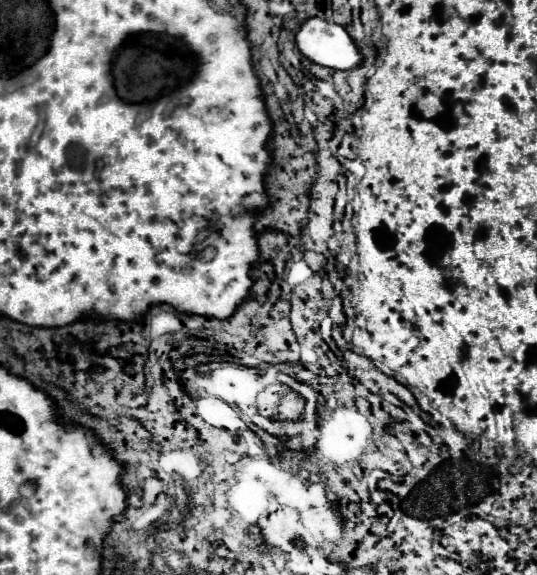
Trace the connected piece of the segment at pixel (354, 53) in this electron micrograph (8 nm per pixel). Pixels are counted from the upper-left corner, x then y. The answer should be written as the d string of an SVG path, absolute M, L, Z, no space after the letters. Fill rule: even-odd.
M310 18L296 34L300 52L314 64L334 70L354 70L364 62L364 56L350 34L334 22Z

